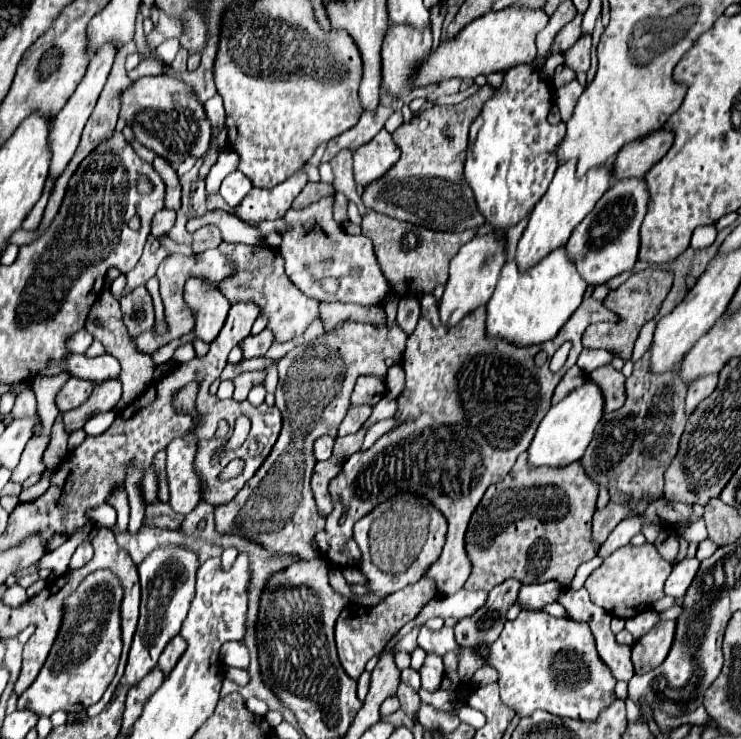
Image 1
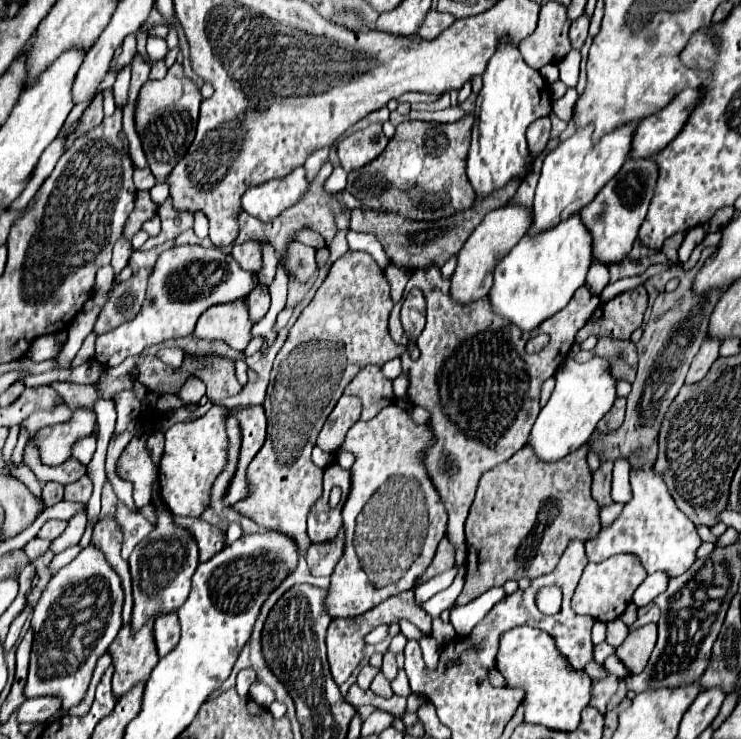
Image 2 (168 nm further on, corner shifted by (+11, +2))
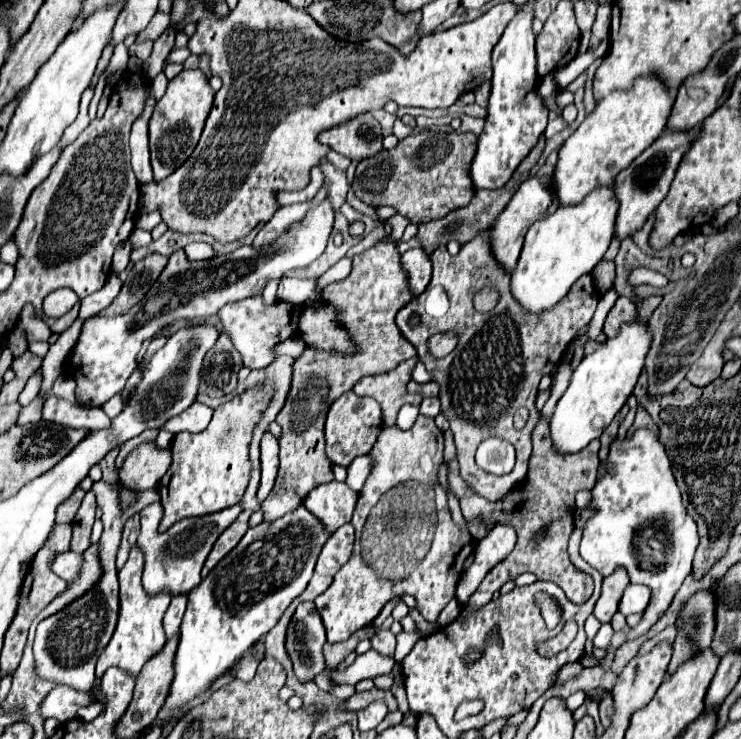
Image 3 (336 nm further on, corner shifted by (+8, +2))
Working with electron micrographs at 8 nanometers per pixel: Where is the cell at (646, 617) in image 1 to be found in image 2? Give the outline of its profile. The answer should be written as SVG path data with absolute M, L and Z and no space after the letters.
M617 618L607 623L607 643L613 647L619 647L629 634L629 628L625 623Z

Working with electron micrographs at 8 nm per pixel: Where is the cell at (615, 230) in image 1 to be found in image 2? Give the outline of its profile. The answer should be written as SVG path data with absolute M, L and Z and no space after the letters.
M655 157L651 159L627 159L623 163L623 167L619 169L619 173L597 193L597 197L581 209L581 219L583 225L589 229L591 233L591 245L593 245L593 263L603 263L603 265L611 265L611 263L619 263L623 261L635 239L637 239L637 231L645 219L649 201L653 197L653 185L657 179L657 163Z

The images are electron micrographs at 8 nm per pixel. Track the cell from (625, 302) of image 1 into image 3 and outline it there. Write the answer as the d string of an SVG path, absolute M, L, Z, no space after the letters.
M620 295L618 301L614 303L614 307L610 309L606 321L604 321L602 333L606 337L614 337L620 331L620 325L626 323L626 321L632 321L636 317L636 313L638 313L638 307L634 305L634 301L630 301L628 297Z

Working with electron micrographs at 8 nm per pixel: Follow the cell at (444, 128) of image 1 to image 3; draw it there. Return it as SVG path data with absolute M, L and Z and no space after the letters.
M420 131L410 135L390 151L380 151L358 163L352 181L354 195L370 205L392 205L400 215L414 223L428 223L446 217L452 209L468 205L474 197L474 183L470 179L470 163L476 153L476 135L472 133L444 133Z

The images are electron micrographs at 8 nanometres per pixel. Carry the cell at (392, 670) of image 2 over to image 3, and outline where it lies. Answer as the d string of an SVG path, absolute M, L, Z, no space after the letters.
M378 629L370 641L372 641L372 649L376 649L378 653L382 653L382 655L394 655L396 637L394 637L392 631Z

